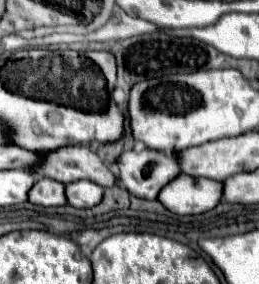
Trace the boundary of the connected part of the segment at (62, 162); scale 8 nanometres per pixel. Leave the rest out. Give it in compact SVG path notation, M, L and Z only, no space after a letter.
M85 145L63 147L59 151L45 153L43 161L37 165L35 171L65 185L81 179L93 181L101 187L117 185L115 173L103 163L103 159L95 151Z

